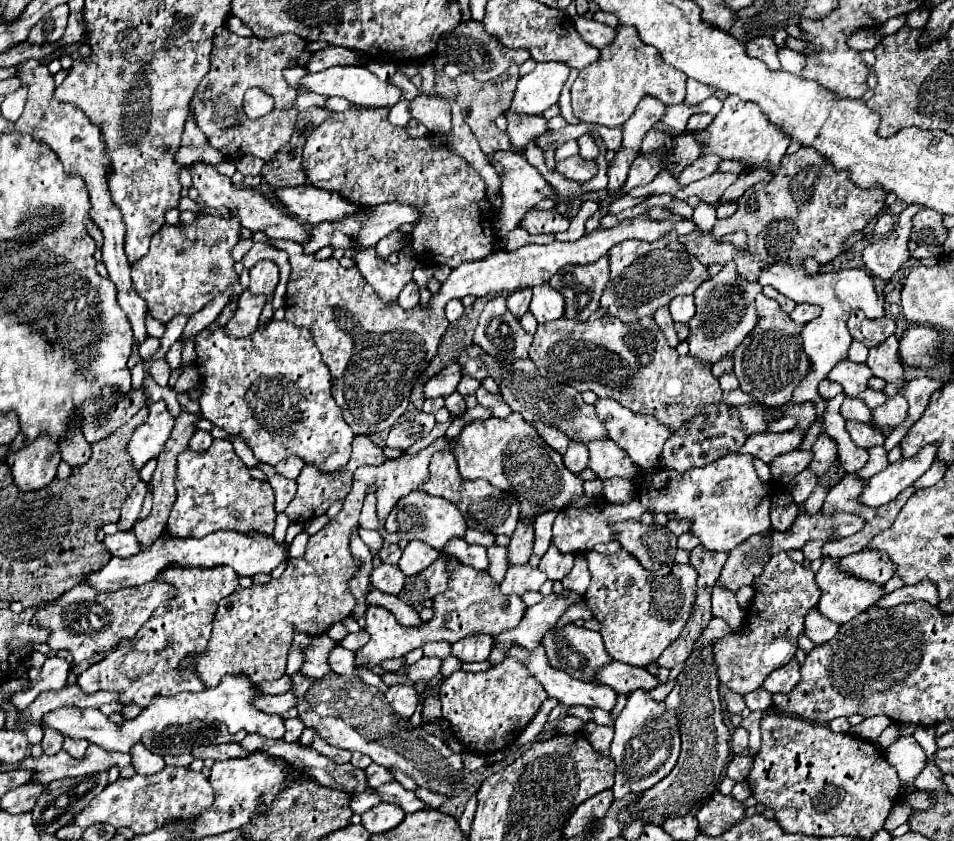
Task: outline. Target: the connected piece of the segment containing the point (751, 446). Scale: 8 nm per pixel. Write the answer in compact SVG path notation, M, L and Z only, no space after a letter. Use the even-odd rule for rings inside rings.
M799 429L785 431L785 433L769 433L769 431L753 433L747 439L747 443L739 449L739 453L751 453L769 465L775 457L799 449L803 437L805 433L799 433Z

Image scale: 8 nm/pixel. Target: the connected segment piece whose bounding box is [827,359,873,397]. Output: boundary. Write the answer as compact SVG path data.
M847 359L847 361L837 363L837 367L831 369L827 379L841 383L849 397L857 397L861 391L869 389L869 379L871 377L873 375L871 375L867 363L853 363L853 361Z

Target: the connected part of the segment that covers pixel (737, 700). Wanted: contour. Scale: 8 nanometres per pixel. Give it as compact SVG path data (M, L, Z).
M725 689L725 703L727 703L727 711L729 713L741 713L743 709L745 709L745 701L743 701L743 697L741 695L737 695L737 693L731 693L729 689Z

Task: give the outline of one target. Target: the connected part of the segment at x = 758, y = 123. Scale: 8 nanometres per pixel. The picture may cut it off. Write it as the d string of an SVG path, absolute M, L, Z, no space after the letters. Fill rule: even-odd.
M729 95L725 99L723 109L717 113L713 123L705 131L699 131L695 139L697 143L701 143L701 155L717 153L723 159L749 161L751 167L763 167L765 161L777 167L789 147L789 135L785 135L779 125L771 123L757 103L741 101L735 95Z

